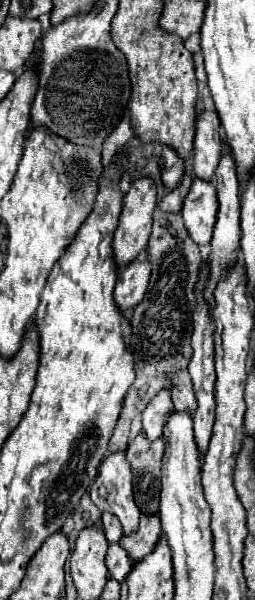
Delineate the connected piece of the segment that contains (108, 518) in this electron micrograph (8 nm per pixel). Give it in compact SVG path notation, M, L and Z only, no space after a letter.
M102 513L102 529L110 543L116 543L122 539L122 527L120 527L120 521L116 519L116 515Z

